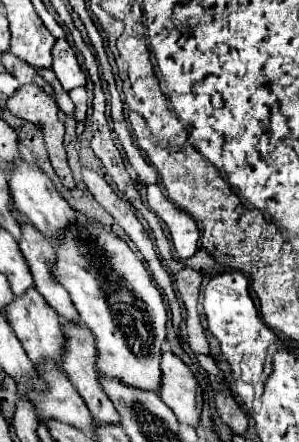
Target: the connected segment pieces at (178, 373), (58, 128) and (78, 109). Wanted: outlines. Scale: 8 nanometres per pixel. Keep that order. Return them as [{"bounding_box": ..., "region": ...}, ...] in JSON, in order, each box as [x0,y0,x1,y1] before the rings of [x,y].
[{"bounding_box":[161,352,203,426],"region":[[[161,352],[161,400],[175,412],[179,422],[195,426],[203,408],[203,396],[191,370],[173,352]]]},{"bounding_box":[7,84,75,188],"region":[[[23,84],[7,100],[7,108],[15,116],[19,116],[23,120],[29,120],[29,122],[37,124],[43,130],[51,166],[55,168],[55,172],[61,178],[63,186],[73,188],[75,180],[73,180],[73,174],[67,166],[65,148],[63,148],[65,128],[63,128],[63,122],[59,118],[59,108],[57,108],[53,96],[43,92],[37,84]]]},{"bounding_box":[69,88,87,122],"region":[[[75,88],[75,90],[69,92],[69,96],[71,96],[73,104],[75,104],[75,112],[73,112],[75,120],[83,122],[85,114],[87,114],[87,92],[85,92],[85,88]]]}]

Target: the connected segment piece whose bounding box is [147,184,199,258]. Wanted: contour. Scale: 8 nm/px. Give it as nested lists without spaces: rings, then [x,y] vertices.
[[[157,184],[147,186],[147,204],[167,224],[173,248],[179,254],[179,258],[191,258],[197,250],[199,240],[195,220],[189,218],[187,212],[181,212],[171,200],[167,200]]]

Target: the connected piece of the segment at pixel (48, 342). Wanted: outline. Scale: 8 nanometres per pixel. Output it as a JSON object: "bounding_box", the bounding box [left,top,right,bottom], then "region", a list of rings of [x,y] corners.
{"bounding_box":[5,288,61,362],"region":[[[29,288],[25,294],[15,296],[5,306],[5,316],[31,360],[43,360],[43,356],[49,356],[57,362],[57,344],[61,344],[59,314],[53,312],[53,308],[49,308],[49,304],[45,304],[45,298],[35,288]]]}

